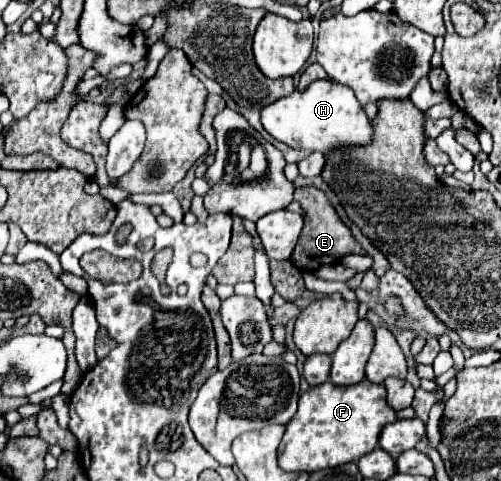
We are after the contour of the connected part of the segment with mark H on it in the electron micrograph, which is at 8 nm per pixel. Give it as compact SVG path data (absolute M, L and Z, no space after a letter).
M331 78L315 80L305 90L295 88L289 96L265 106L261 110L261 124L275 140L295 150L321 152L325 156L343 146L369 146L373 142L371 120L353 90Z

